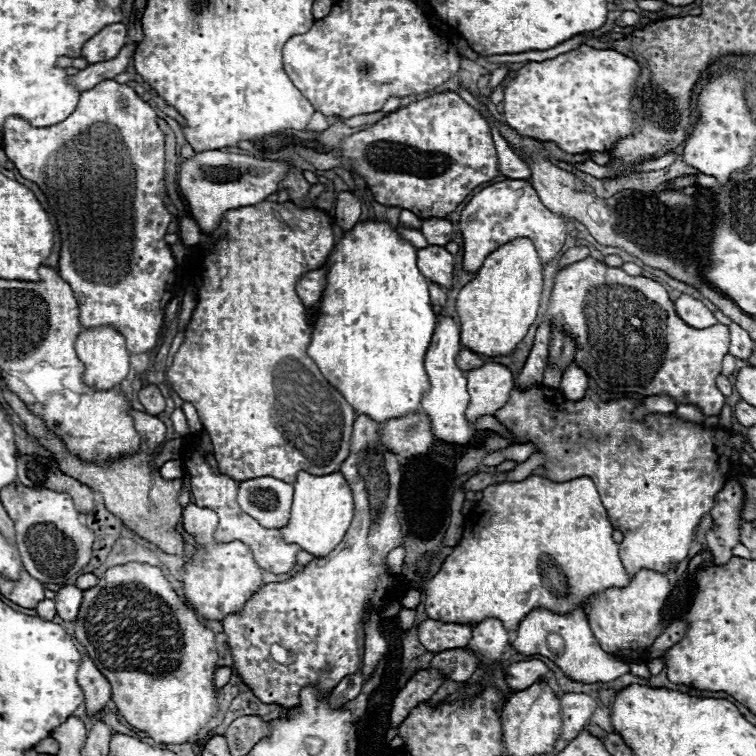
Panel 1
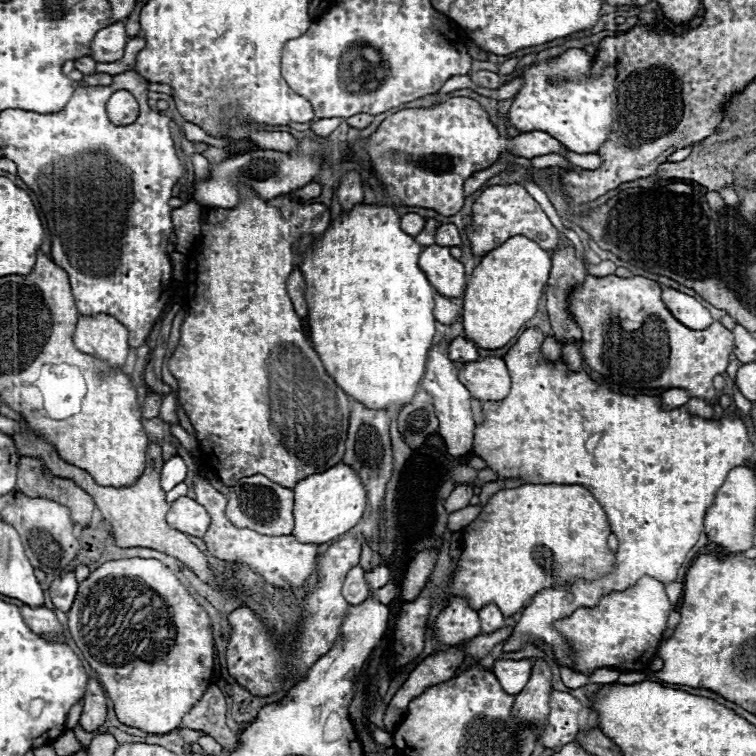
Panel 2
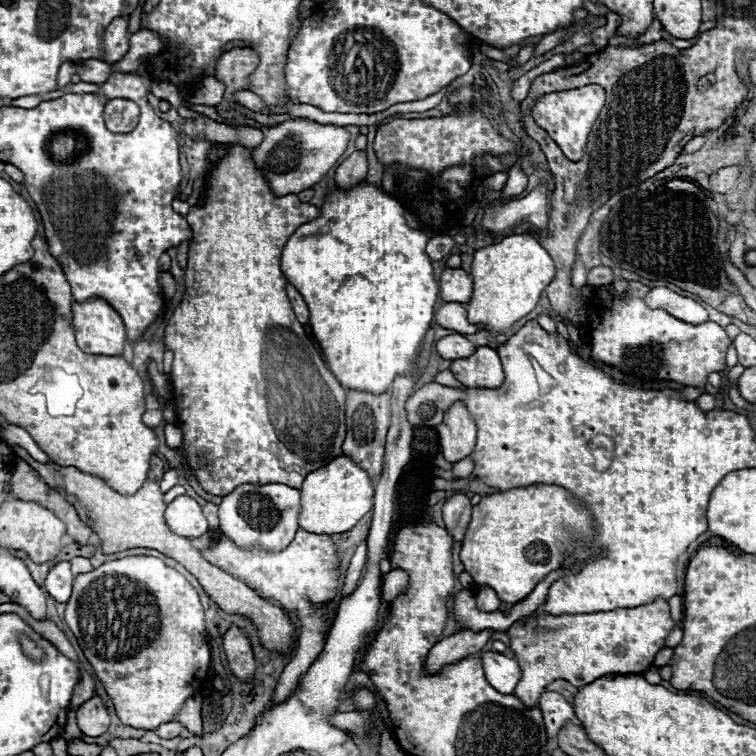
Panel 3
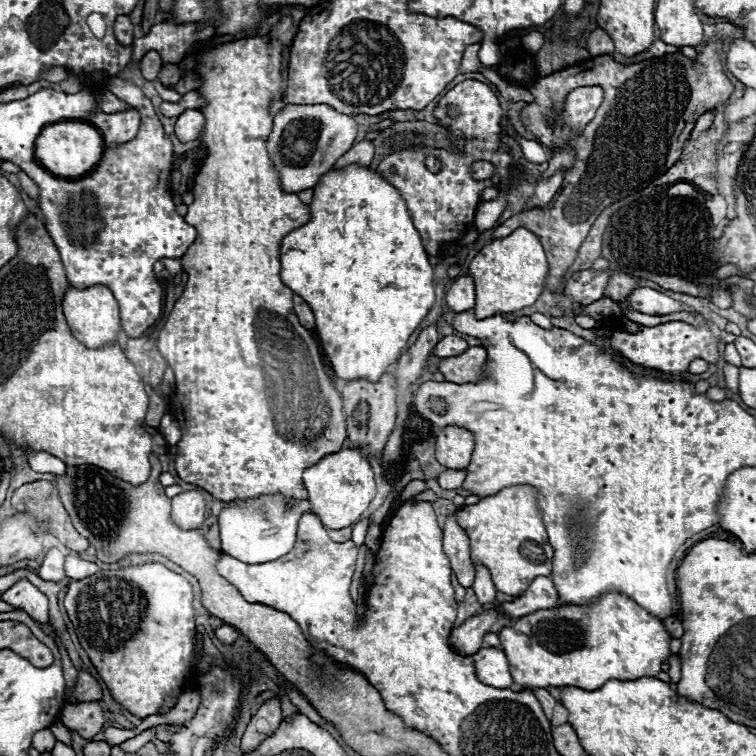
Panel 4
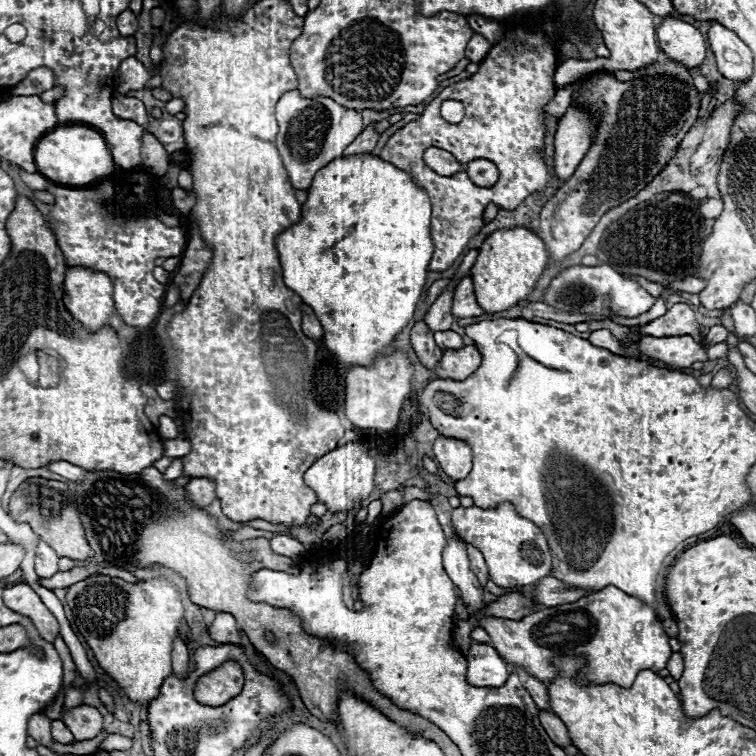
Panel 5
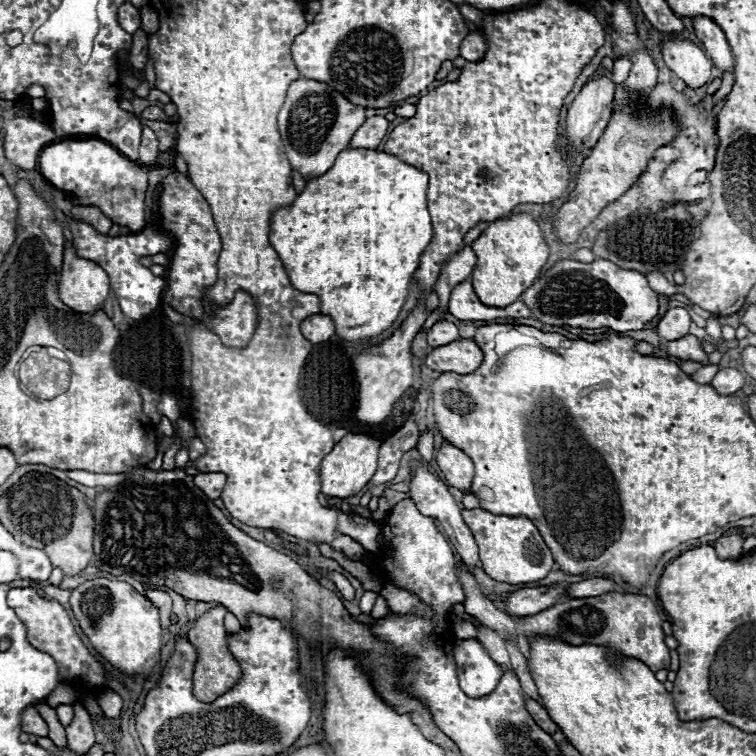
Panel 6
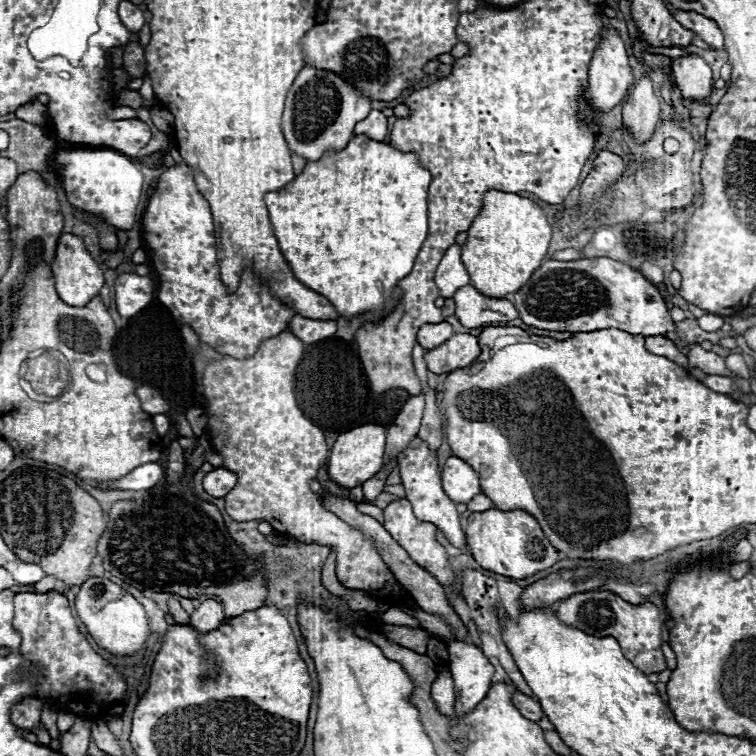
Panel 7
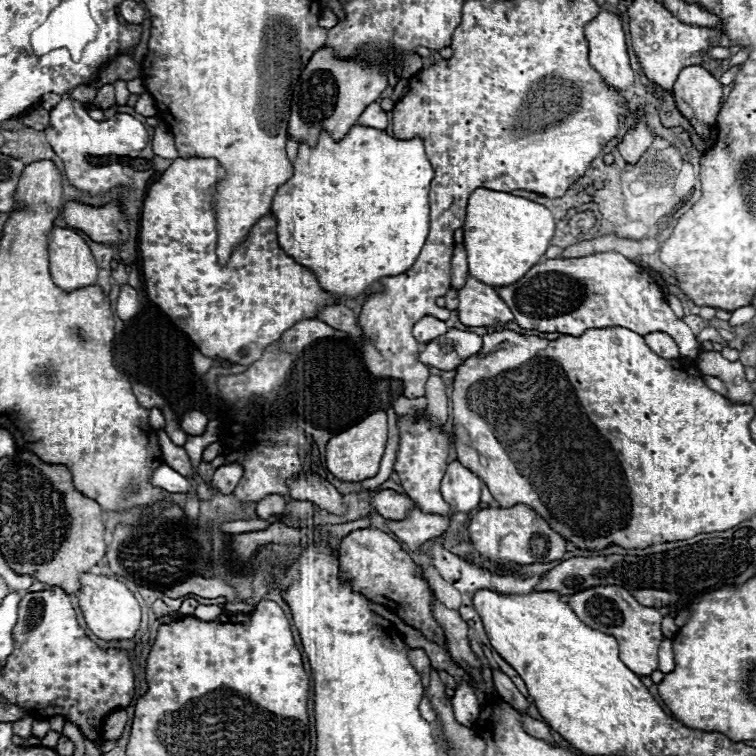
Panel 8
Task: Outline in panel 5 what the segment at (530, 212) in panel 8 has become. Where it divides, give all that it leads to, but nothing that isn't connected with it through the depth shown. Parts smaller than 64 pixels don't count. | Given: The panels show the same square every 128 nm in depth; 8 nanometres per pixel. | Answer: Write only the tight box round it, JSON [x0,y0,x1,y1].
[470,226,548,314]

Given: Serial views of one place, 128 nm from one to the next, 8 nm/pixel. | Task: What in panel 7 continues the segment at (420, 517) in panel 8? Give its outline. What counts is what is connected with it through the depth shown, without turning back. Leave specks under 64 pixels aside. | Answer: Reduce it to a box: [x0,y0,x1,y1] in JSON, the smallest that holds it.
[384,498,456,586]

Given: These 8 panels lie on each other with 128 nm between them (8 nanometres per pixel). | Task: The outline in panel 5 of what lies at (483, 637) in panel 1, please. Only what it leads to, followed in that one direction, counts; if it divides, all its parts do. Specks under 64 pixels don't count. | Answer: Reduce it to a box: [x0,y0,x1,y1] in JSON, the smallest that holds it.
[464,542,488,586]

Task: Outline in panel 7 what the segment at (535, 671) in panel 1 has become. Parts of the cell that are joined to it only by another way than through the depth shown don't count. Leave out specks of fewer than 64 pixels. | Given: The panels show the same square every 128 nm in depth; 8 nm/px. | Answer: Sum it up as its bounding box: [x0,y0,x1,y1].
[444,640,494,716]

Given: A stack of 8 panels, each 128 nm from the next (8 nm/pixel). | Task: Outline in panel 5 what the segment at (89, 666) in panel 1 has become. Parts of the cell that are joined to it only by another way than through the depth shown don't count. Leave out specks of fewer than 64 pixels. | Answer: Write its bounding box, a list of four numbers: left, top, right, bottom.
[62,704,102,742]

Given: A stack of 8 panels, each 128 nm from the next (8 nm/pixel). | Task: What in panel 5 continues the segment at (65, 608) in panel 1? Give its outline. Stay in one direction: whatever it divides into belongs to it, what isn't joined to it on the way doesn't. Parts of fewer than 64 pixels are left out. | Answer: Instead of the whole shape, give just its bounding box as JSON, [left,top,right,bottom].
[34,542,58,578]

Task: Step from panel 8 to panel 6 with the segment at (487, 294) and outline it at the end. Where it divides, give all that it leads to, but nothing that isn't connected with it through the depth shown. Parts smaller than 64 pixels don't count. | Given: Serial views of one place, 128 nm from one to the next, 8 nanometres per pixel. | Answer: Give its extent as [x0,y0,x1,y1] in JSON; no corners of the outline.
[448,280,532,322]

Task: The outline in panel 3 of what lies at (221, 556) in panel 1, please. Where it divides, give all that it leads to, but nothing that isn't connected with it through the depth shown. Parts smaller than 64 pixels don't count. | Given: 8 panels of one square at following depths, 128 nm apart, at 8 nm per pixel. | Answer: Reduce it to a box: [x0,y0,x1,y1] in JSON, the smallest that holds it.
[166,496,208,536]

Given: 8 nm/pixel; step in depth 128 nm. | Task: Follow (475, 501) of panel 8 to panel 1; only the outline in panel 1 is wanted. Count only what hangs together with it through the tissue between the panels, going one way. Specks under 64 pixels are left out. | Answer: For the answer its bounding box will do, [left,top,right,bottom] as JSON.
[422,314,474,446]

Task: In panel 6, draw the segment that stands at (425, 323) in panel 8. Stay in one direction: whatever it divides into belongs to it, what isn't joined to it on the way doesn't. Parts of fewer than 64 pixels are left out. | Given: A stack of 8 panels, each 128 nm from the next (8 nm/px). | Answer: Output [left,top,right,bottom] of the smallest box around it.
[426,320,460,348]

